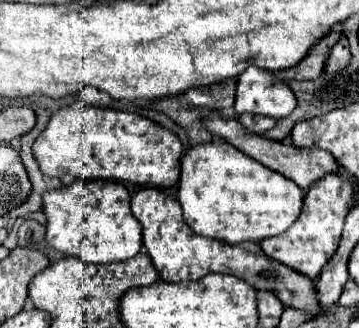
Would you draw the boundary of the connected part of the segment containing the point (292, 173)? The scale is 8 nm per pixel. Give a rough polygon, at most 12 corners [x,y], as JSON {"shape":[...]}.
{"shape":[[215,113],[211,133],[301,189],[343,173],[323,149],[297,149]]}

